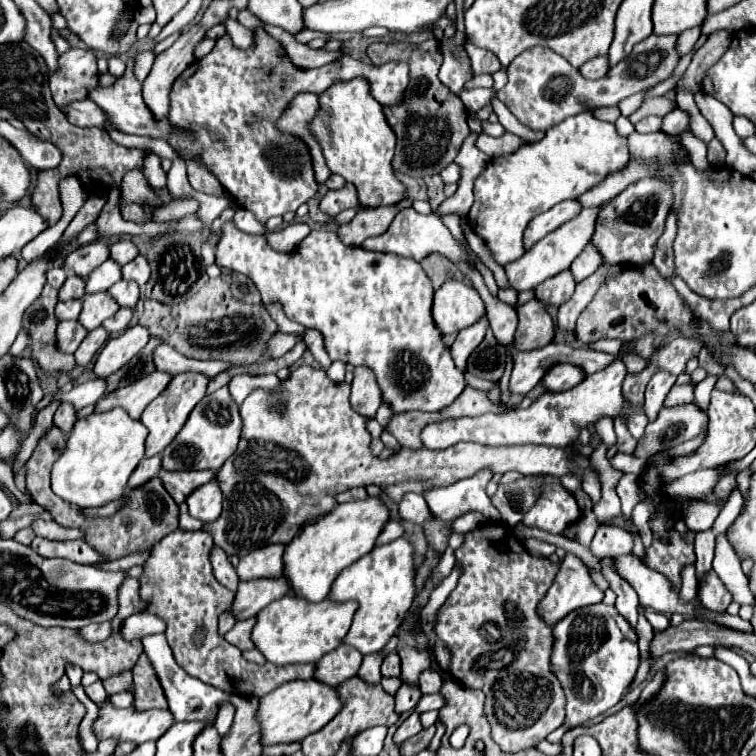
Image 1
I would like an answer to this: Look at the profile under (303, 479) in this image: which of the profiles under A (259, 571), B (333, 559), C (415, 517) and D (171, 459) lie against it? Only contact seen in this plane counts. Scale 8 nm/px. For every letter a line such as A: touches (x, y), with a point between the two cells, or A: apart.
A: touches (261, 547)
B: touches (311, 520)
C: touches (409, 493)
D: touches (238, 440)

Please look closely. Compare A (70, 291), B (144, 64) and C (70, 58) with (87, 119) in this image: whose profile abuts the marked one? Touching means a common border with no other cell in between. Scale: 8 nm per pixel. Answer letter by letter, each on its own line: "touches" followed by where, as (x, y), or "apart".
A: apart
B: apart
C: touches (74, 101)

